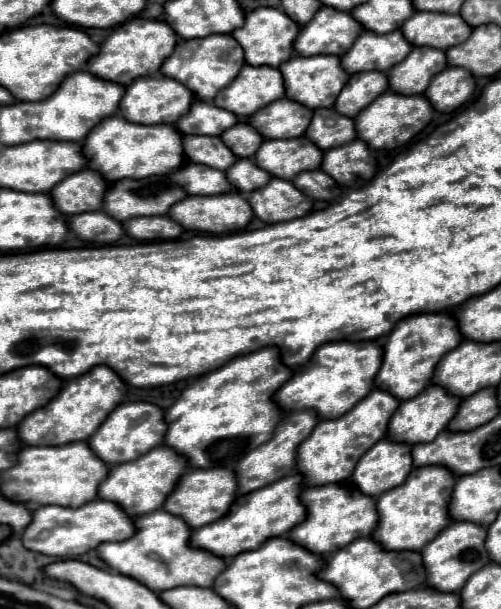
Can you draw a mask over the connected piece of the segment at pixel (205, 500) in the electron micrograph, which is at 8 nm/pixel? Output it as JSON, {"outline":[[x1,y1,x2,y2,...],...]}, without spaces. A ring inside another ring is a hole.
{"outline":[[190,469,178,481,172,495,166,499,164,509,172,515,182,517,190,527,198,529,214,521,214,513,226,513,238,495,238,479,234,477,234,469]]}

